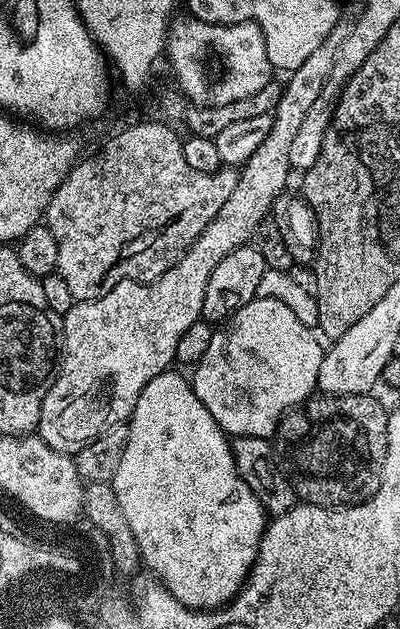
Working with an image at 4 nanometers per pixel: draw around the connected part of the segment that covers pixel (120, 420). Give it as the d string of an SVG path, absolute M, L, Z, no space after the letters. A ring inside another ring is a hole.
M340 22L329 34L329 38L301 62L297 70L286 77L282 87L280 101L271 116L271 129L265 134L265 142L253 150L247 163L238 169L239 178L233 194L217 210L213 222L205 226L205 230L189 246L183 257L163 276L156 280L144 282L141 280L123 280L113 290L101 294L96 300L80 300L63 315L63 351L55 379L51 382L50 390L41 402L41 418L37 435L53 450L74 454L80 452L89 442L101 438L113 426L127 424L131 418L133 406L137 406L137 398L141 398L141 390L157 374L168 371L175 360L177 342L181 342L181 334L189 330L203 315L205 302L205 286L209 286L209 274L217 267L217 262L225 258L242 244L248 243L259 229L259 223L271 216L271 207L275 199L288 191L287 179L293 175L289 150L293 150L293 138L297 138L297 130L301 130L301 122L305 122L305 114L313 107L313 102L321 98L331 76L333 64L337 62L337 54L341 50L343 40L349 38L351 24Z

